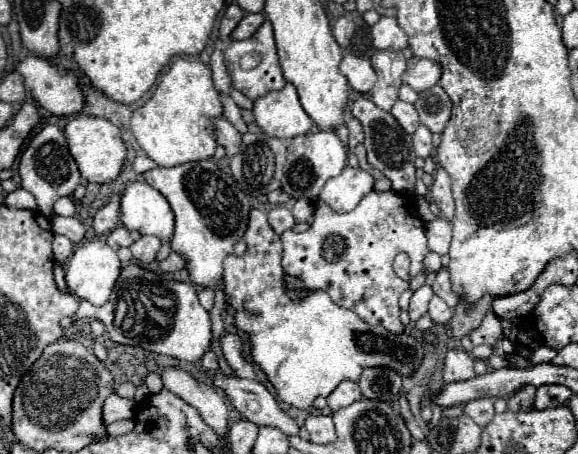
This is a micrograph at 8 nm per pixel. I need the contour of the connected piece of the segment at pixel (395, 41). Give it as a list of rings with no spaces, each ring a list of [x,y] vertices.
[[[382,16],[372,28],[370,28],[370,36],[372,36],[372,44],[376,50],[404,50],[404,58],[406,58],[406,68],[408,68],[408,60],[416,58],[408,46],[408,38],[402,32],[402,28],[398,26],[396,18],[388,18]]]

